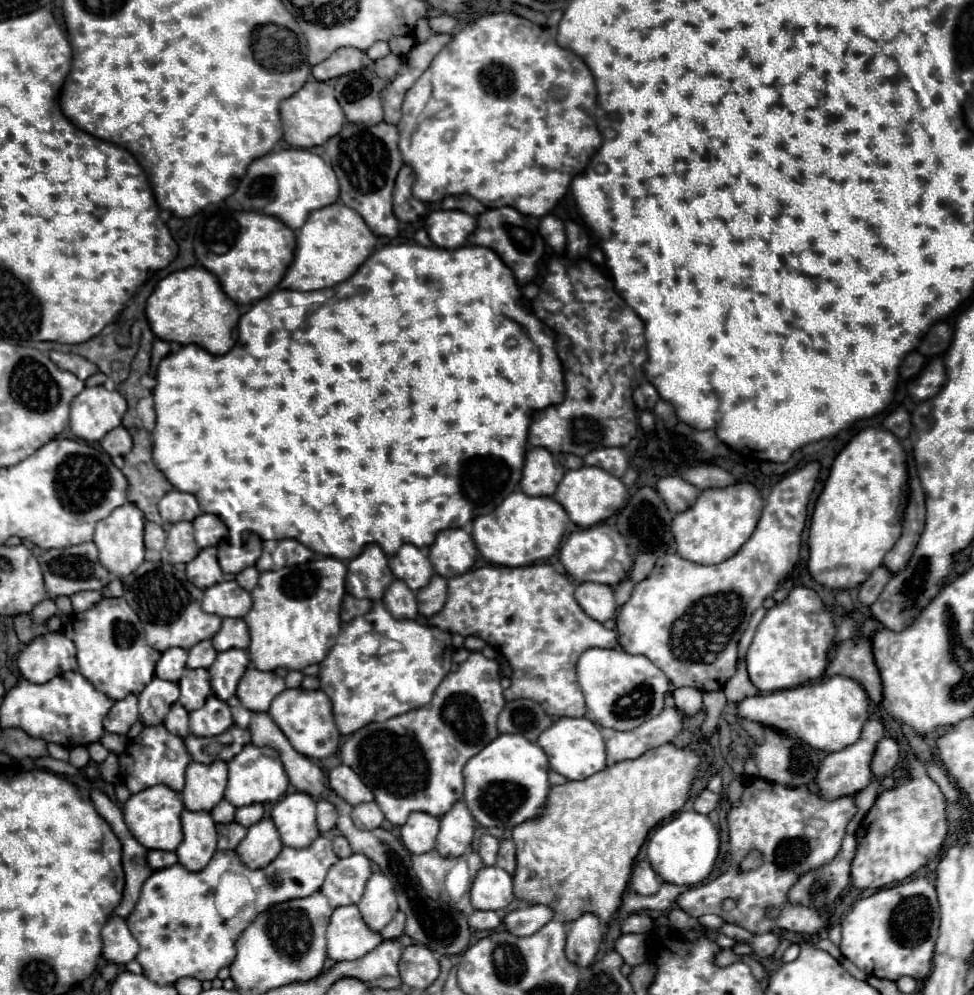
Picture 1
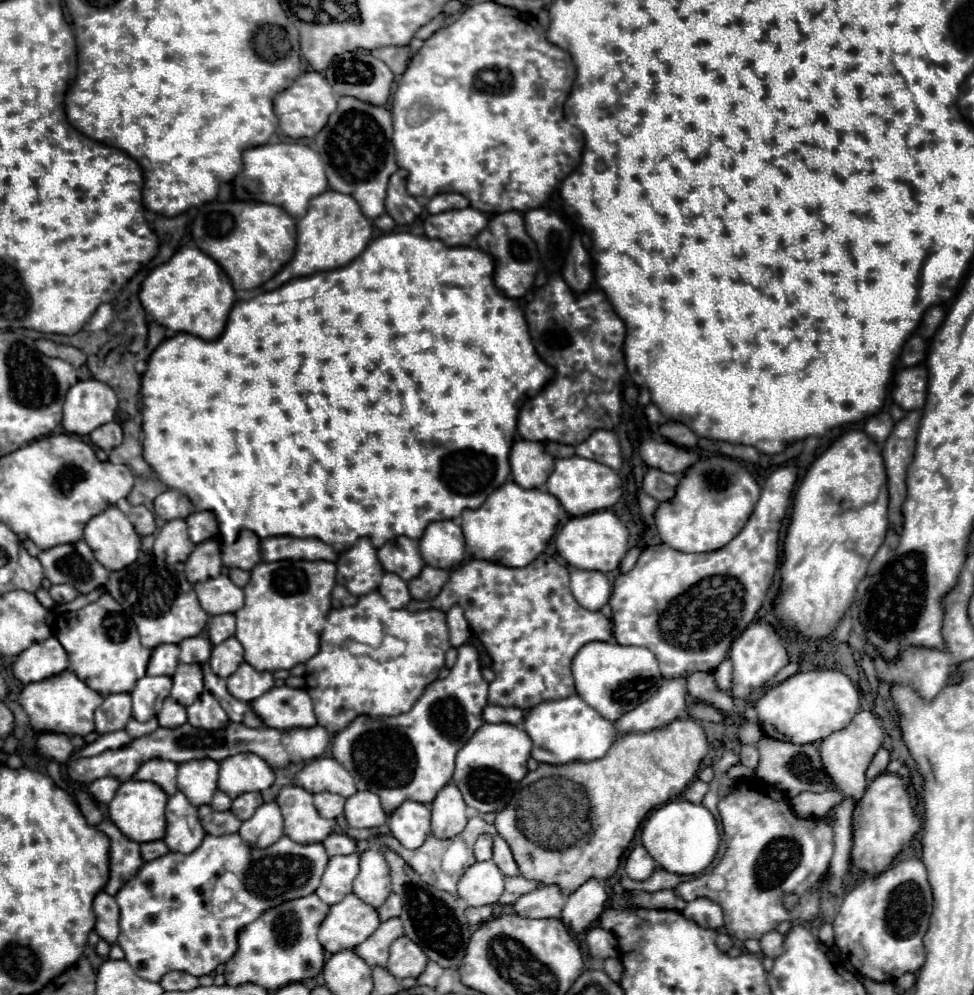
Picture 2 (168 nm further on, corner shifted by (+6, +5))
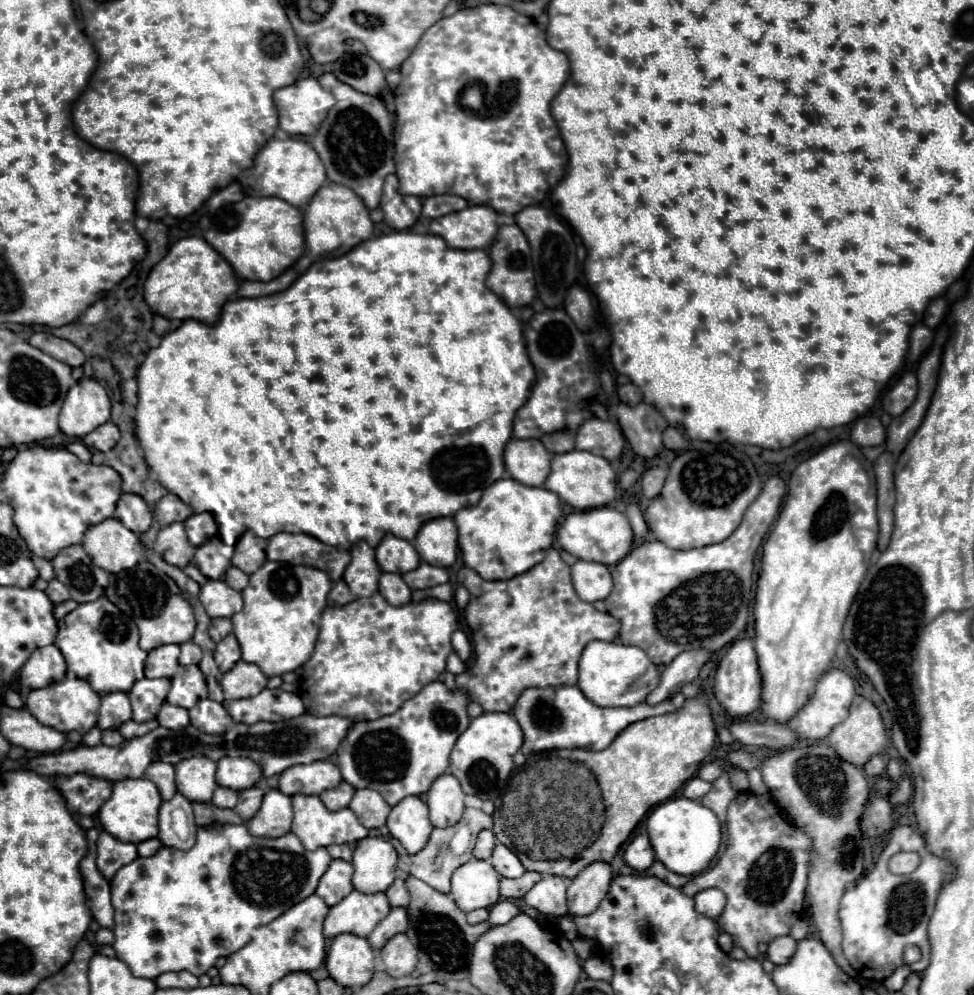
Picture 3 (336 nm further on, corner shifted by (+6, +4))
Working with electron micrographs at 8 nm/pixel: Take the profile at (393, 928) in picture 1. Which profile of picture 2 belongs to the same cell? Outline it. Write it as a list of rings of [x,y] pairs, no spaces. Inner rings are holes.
[[[392,892],[386,898],[386,902],[380,906],[378,912],[380,912],[380,920],[388,920],[392,916],[400,916],[400,912],[402,912],[402,900],[400,900],[400,896]]]

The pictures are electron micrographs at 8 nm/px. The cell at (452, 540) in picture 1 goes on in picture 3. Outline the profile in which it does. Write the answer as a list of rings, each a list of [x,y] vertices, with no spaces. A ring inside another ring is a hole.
[[[438,517],[424,523],[414,539],[414,547],[430,565],[450,567],[458,553],[458,533],[452,517]]]

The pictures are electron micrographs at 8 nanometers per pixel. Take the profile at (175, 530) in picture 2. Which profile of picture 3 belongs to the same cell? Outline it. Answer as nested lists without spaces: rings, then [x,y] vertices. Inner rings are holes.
[[[172,523],[160,529],[158,539],[154,543],[154,551],[160,553],[166,563],[184,569],[192,561],[196,547],[188,541],[184,525]]]

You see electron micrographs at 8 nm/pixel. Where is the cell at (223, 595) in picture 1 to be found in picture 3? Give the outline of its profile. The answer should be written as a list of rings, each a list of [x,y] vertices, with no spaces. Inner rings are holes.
[[[208,579],[200,589],[200,603],[210,617],[232,617],[242,609],[242,595],[240,591],[232,589],[222,579],[212,581]]]

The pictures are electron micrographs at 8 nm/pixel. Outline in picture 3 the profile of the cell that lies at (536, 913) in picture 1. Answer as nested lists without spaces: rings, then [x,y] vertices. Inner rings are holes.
[[[556,875],[544,877],[524,895],[524,903],[526,907],[536,909],[542,915],[564,917],[566,915],[566,887],[568,887],[568,881],[564,877],[556,877]]]

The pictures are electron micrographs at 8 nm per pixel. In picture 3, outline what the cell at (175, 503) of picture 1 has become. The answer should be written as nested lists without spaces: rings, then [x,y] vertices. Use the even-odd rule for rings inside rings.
[[[168,493],[164,495],[158,503],[156,503],[156,509],[154,509],[154,517],[160,525],[170,525],[174,521],[186,521],[188,517],[192,515],[192,509],[182,503],[176,495]]]

